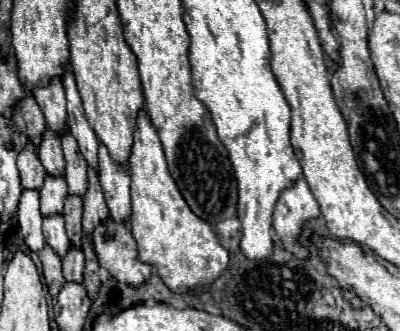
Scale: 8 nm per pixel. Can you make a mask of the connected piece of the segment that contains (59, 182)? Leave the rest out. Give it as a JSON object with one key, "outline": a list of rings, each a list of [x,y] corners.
{"outline":[[[45,177],[45,185],[41,189],[41,215],[51,217],[63,213],[63,203],[67,197],[67,183],[63,177]]]}

